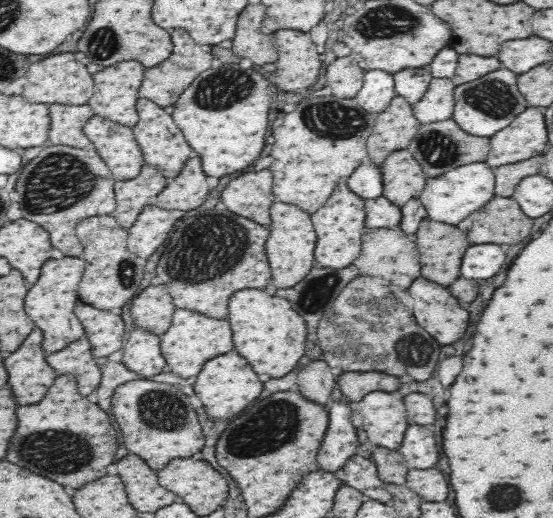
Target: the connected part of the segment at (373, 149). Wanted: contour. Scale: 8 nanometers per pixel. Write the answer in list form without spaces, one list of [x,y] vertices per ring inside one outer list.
[[[397,95],[382,113],[375,116],[374,131],[368,137],[370,159],[380,165],[392,151],[408,147],[420,126],[412,104]]]

